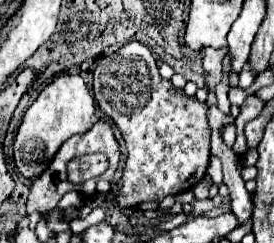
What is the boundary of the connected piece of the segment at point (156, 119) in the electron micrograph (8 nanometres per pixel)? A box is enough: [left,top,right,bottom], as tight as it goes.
[93,41,209,209]

